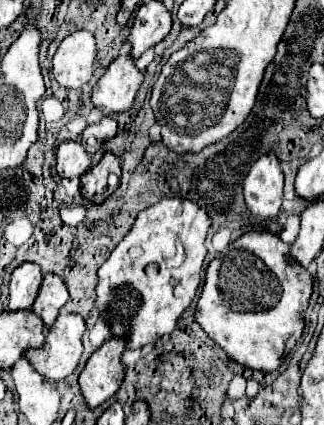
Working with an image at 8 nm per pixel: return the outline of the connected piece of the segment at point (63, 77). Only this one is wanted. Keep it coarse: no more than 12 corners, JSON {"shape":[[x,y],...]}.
{"shape":[[76,31],[58,45],[52,75],[78,89],[94,71],[94,35]]}

